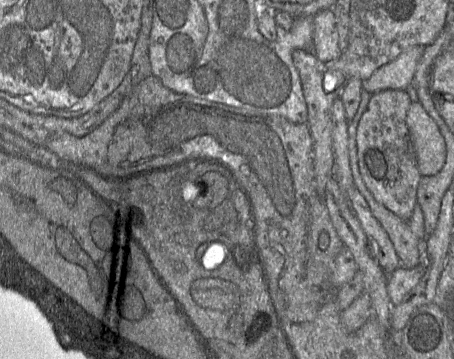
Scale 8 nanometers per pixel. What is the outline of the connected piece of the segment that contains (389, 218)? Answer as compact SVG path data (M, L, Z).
M362 88L360 104L357 109L357 112L355 116L348 122L348 154L349 154L350 168L352 171L355 187L368 203L373 216L377 219L377 221L380 223L380 225L384 228L384 230L388 234L400 258L401 266L410 269L420 264L420 242L422 242L423 239L426 239L426 232L424 228L424 215L420 206L418 204L416 205L413 215L409 220L404 220L400 218L399 216L397 216L396 214L394 214L389 209L387 209L386 207L384 207L375 200L372 193L366 187L358 167L357 144L356 144L357 126L362 114L367 108L371 96L372 93L369 93L367 90Z

